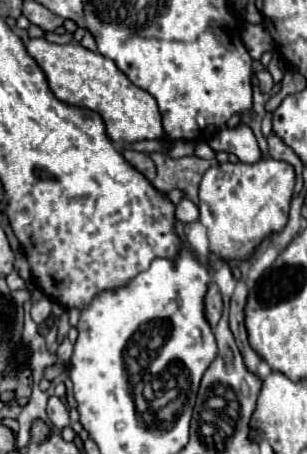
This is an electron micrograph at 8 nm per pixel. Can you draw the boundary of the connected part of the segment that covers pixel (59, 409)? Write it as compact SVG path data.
M57 396L49 398L47 414L49 414L49 420L53 422L53 426L57 430L61 430L63 426L69 426L69 412L67 412L67 406L63 404L61 398L57 398Z

